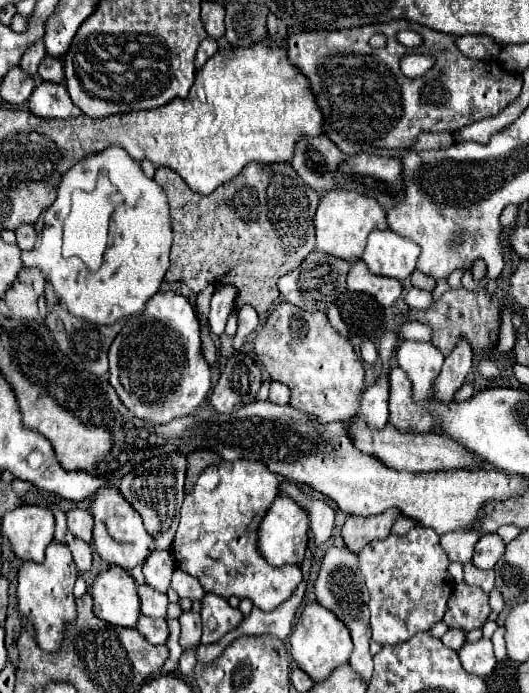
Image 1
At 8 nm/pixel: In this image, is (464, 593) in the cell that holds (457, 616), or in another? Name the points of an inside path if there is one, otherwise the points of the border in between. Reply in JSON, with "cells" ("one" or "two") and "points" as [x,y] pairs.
{"cells":"one","points":[[454,606]]}

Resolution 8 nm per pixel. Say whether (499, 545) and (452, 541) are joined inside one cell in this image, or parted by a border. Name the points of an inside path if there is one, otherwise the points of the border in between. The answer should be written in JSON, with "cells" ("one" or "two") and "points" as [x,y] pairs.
{"cells":"two","points":[[472,563],[475,544],[479,541],[480,535]]}

